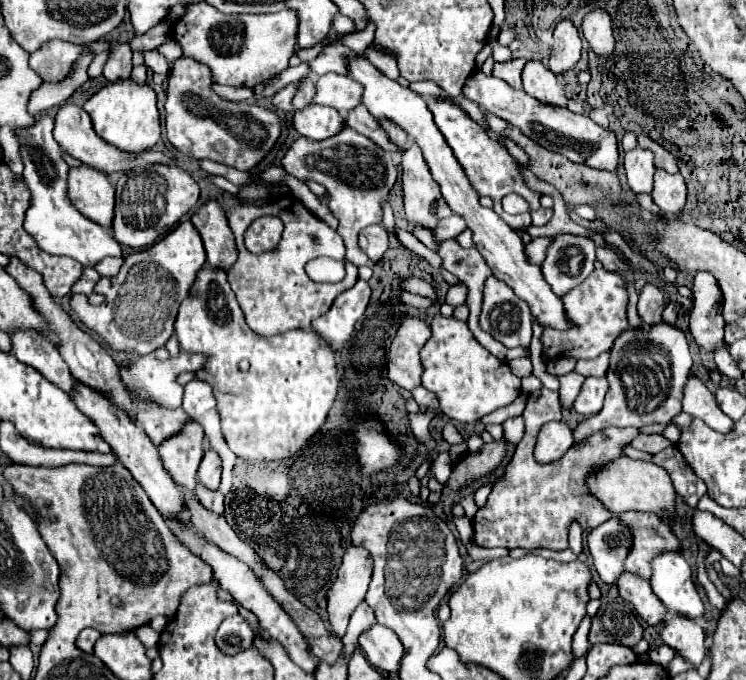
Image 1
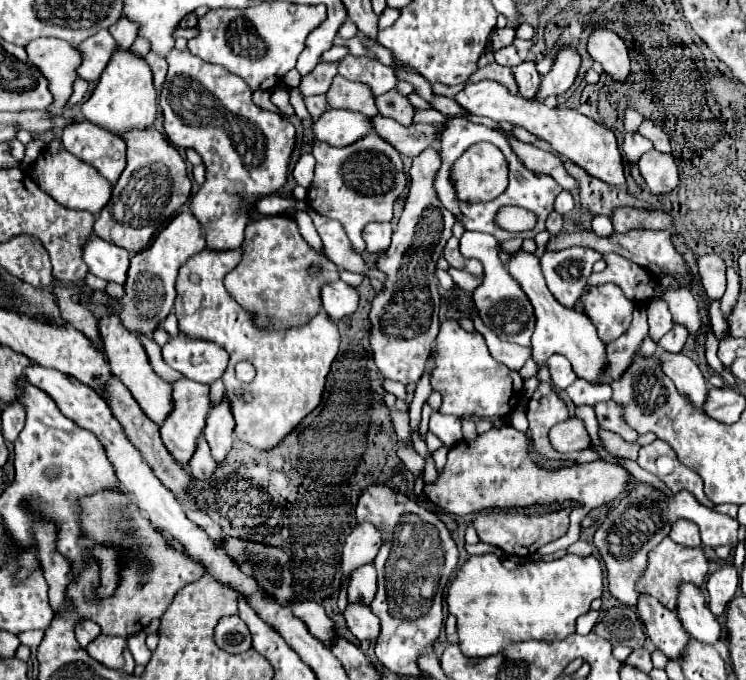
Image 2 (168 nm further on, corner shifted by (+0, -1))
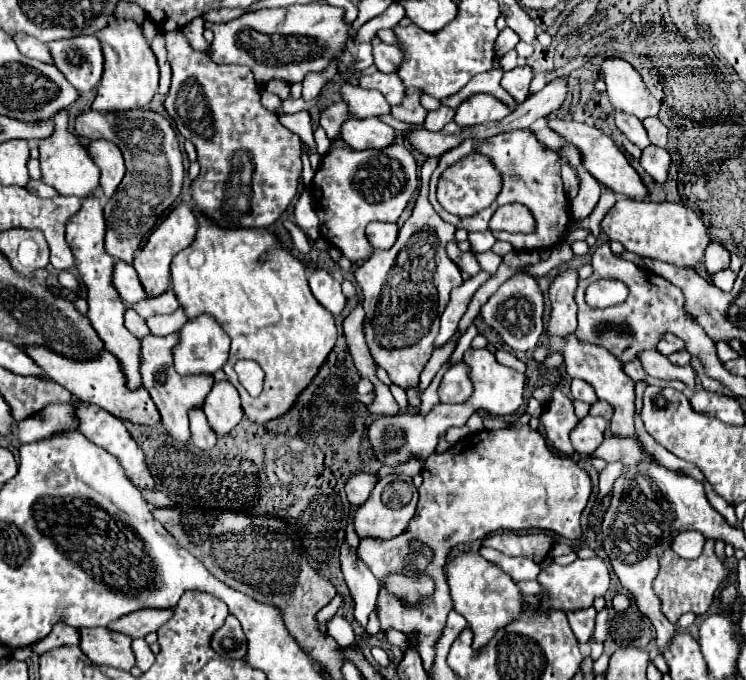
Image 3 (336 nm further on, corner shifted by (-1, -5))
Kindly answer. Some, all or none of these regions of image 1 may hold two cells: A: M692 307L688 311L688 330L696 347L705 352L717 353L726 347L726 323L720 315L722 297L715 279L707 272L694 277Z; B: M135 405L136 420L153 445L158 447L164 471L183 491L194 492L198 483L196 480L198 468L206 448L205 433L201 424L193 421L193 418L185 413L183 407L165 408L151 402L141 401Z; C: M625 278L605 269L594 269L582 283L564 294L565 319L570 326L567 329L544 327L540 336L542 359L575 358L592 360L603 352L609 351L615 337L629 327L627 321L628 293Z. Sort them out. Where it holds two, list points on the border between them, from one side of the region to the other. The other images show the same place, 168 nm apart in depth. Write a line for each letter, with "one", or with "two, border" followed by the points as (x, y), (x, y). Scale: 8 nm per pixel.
A: one
B: two, border (192, 421), (188, 422), (177, 434), (165, 439), (157, 446)
C: one

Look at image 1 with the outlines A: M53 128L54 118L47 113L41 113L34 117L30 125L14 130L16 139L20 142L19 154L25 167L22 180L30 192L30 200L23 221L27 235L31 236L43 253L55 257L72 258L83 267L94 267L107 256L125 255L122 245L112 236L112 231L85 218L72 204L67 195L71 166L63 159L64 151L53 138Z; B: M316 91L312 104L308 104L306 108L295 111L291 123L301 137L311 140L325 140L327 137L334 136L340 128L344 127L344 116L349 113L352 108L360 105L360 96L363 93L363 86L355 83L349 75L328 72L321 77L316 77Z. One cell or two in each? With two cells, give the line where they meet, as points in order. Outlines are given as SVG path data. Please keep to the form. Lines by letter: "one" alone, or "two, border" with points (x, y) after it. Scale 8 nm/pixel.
A: one
B: two, border (312, 103), (333, 107), (343, 116)

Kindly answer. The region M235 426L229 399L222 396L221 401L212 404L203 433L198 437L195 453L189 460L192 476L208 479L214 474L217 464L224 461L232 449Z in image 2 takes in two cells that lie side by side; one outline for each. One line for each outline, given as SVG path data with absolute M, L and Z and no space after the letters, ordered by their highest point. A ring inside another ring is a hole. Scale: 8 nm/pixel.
M222 396L221 401L212 404L202 433L217 463L224 461L227 453L232 449L235 426L229 399L227 396Z
M203 434L200 435L195 453L193 453L188 464L192 476L195 476L197 479L208 479L214 474L217 464L205 436Z

